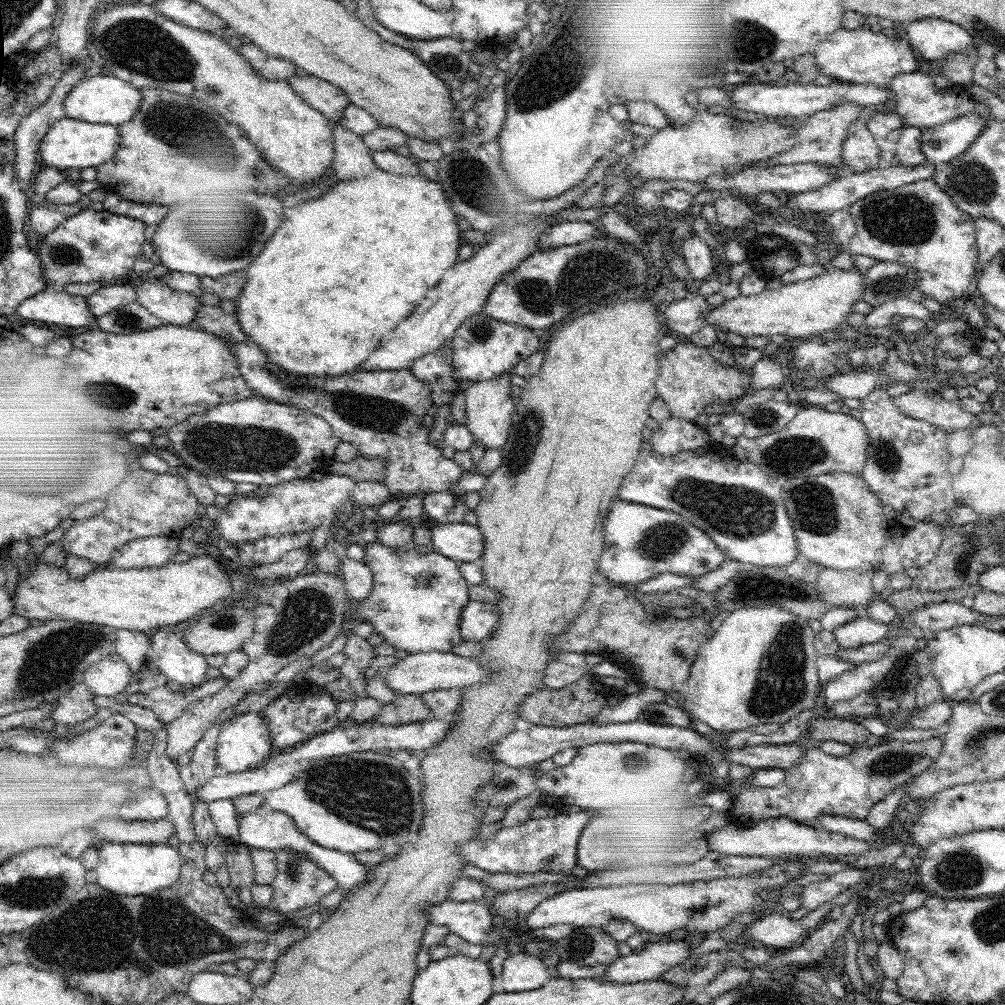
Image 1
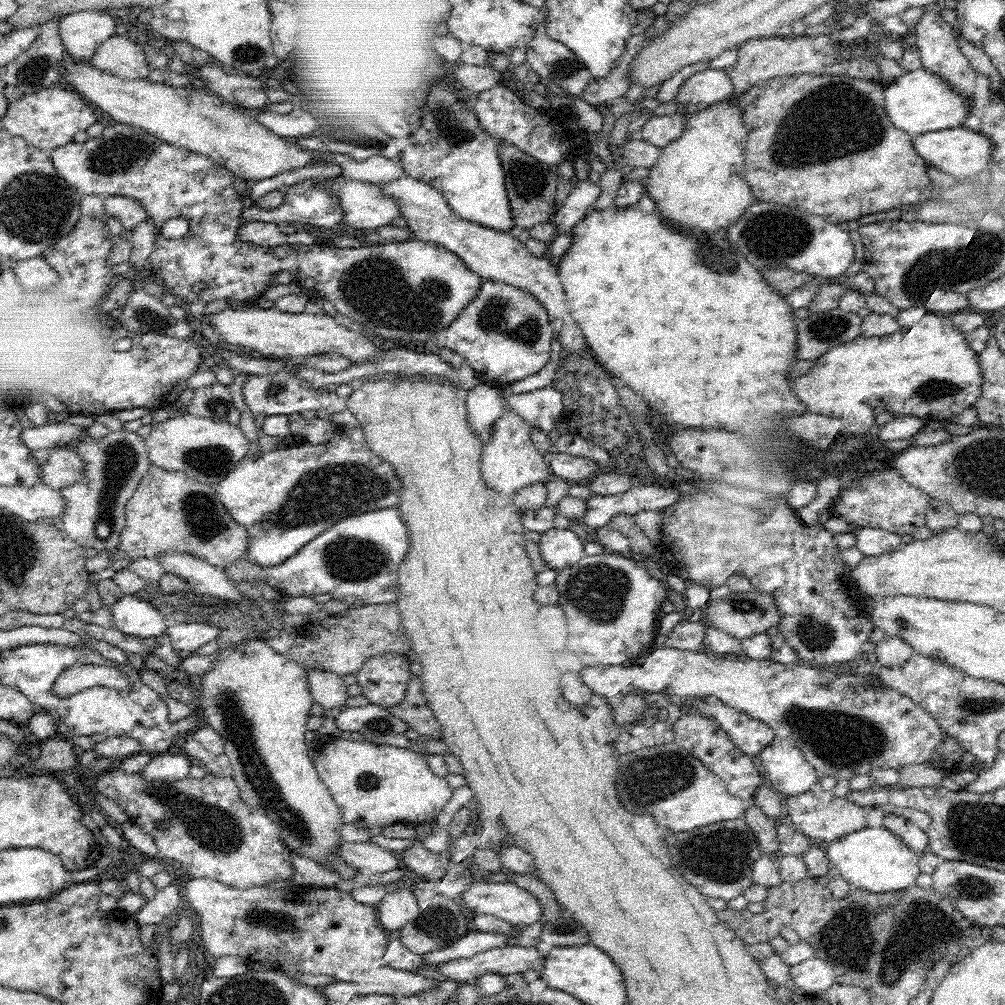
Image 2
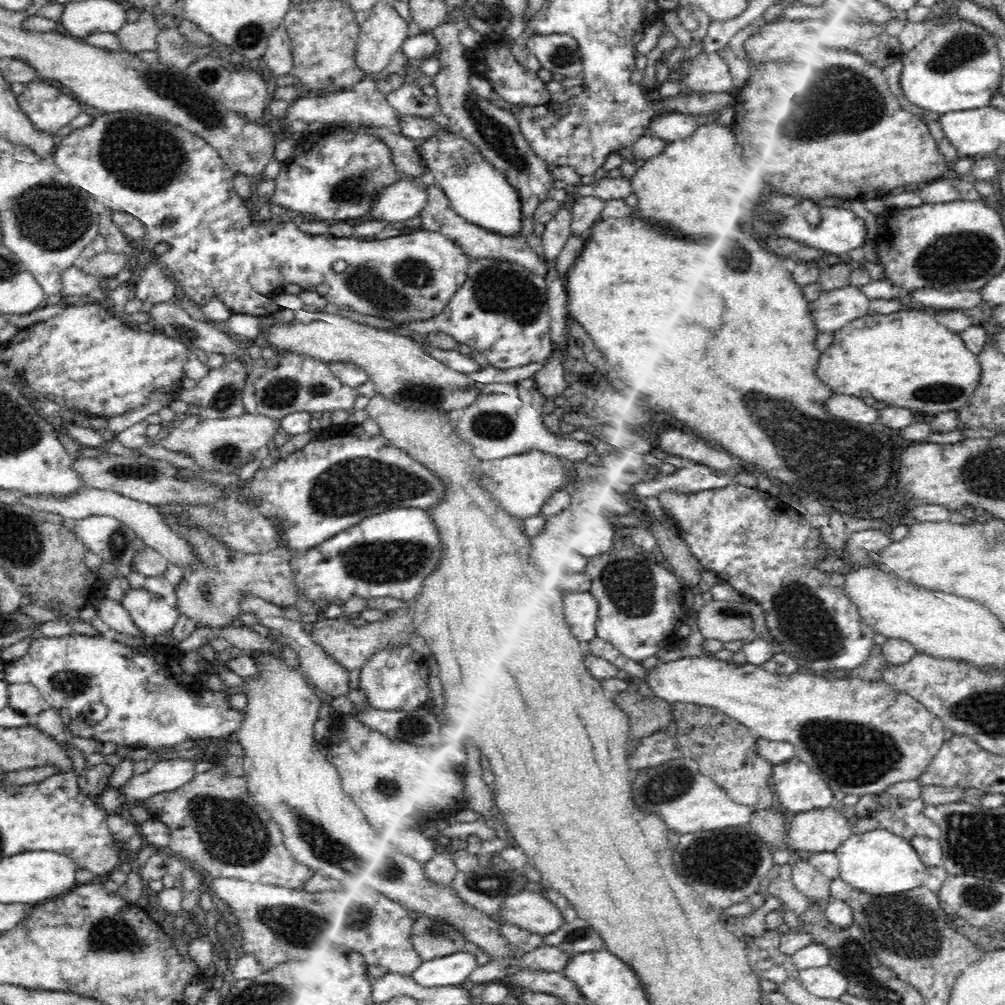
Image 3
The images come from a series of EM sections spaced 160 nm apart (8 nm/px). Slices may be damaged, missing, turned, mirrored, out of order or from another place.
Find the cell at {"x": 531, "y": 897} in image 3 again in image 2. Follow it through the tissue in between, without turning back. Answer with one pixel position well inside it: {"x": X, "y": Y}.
{"x": 504, "y": 899}

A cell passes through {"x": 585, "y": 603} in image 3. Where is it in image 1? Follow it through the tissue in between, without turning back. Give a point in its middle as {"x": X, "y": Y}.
{"x": 476, "y": 620}

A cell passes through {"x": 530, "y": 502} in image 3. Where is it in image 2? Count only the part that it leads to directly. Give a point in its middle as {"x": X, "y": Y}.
{"x": 510, "y": 463}

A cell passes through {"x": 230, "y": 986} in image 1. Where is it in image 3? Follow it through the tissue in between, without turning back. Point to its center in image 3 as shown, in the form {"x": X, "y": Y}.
{"x": 824, "y": 982}

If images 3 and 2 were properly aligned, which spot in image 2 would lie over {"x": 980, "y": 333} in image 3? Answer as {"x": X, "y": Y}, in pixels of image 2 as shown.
{"x": 994, "y": 333}

